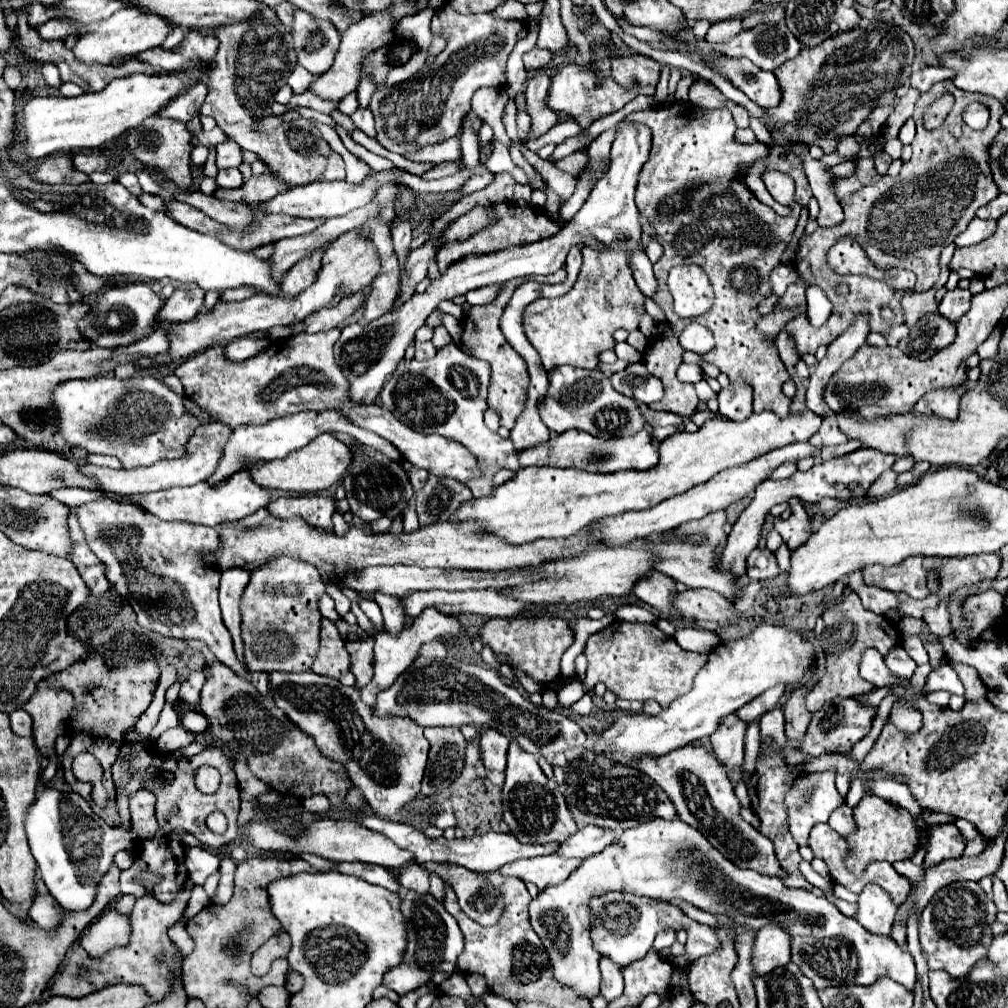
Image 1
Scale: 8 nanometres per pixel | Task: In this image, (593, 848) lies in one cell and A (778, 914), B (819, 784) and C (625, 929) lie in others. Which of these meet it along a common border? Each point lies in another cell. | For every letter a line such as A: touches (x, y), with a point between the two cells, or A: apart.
A: touches (602, 850)
B: apart
C: apart

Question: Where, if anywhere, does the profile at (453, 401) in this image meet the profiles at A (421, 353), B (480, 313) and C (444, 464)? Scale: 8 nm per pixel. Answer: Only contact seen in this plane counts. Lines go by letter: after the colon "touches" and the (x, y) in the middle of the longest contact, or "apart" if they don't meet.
A: touches (426, 359)
B: touches (490, 375)
C: touches (438, 434)

